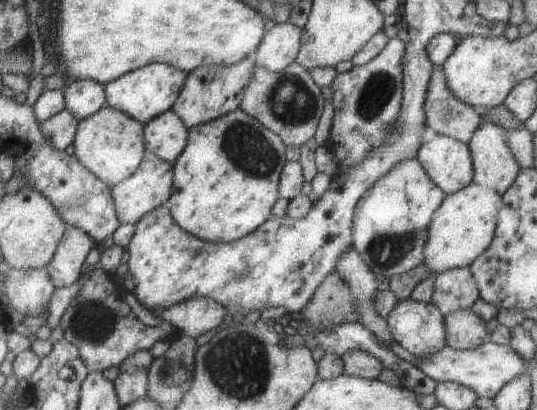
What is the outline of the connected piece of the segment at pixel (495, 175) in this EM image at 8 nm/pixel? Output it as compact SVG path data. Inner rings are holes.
M481 122L467 144L473 167L472 182L493 189L499 196L513 184L520 169L507 148L504 132L500 126Z

